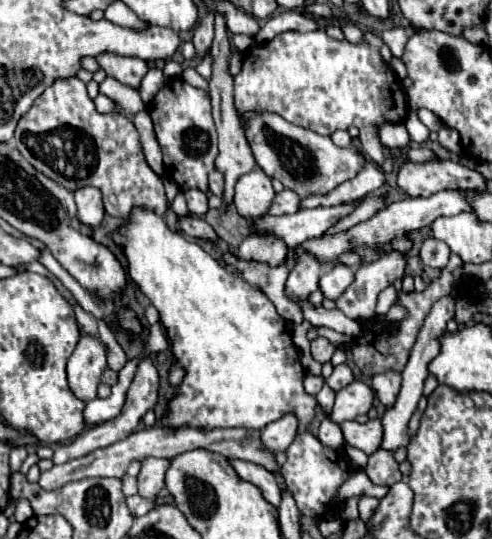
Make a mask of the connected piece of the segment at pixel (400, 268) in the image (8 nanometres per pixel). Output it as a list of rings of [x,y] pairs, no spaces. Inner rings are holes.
[[[387,254],[377,262],[359,266],[353,284],[335,300],[337,308],[351,320],[369,322],[375,318],[379,292],[391,286],[405,274],[405,256]]]

